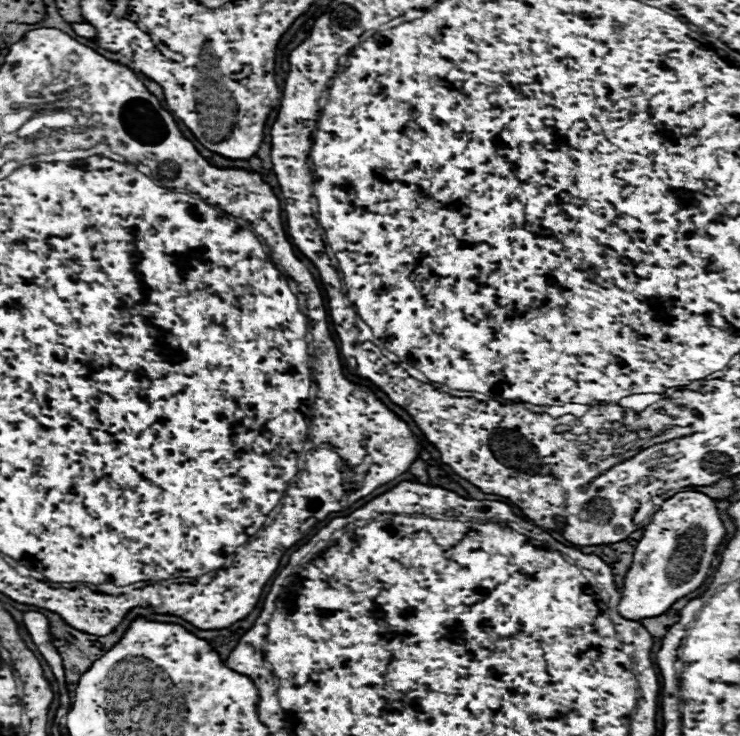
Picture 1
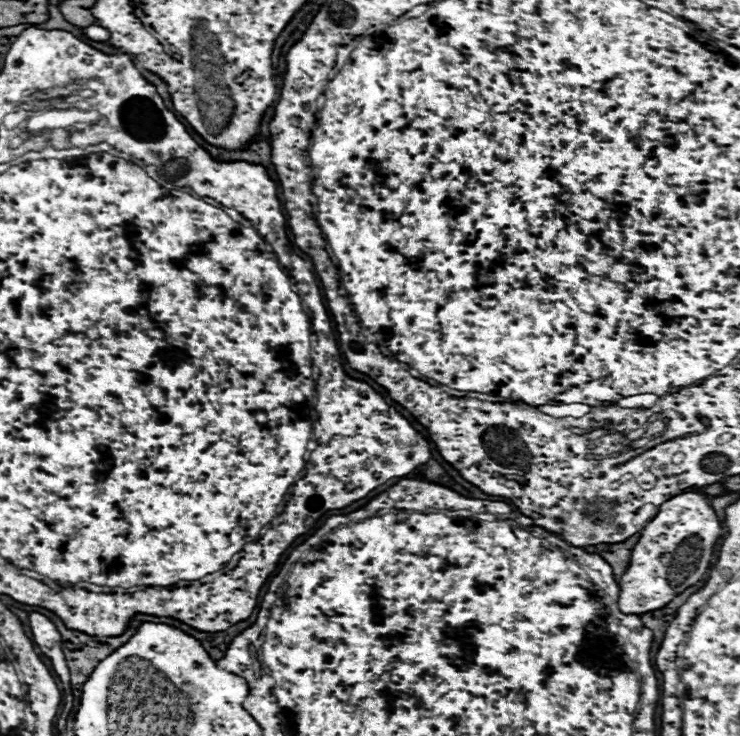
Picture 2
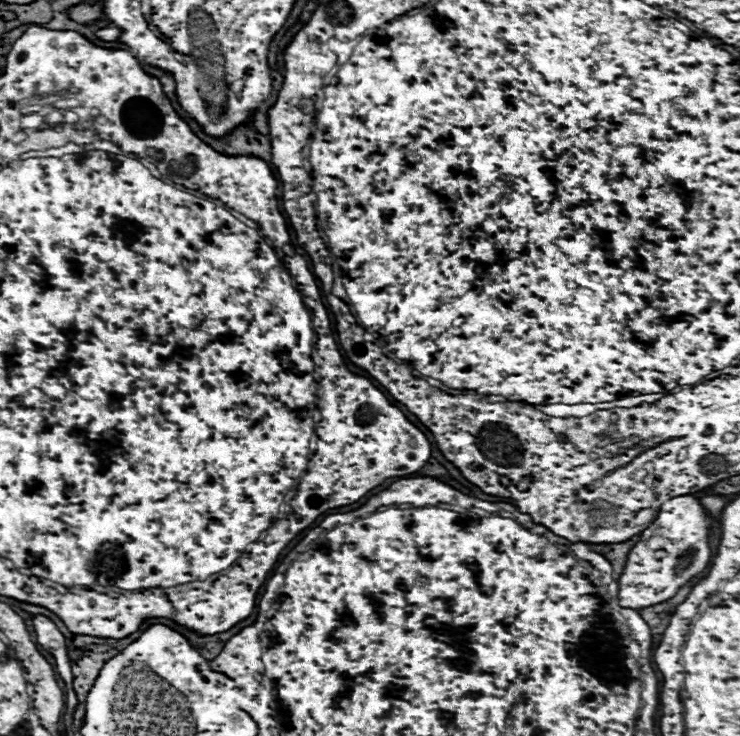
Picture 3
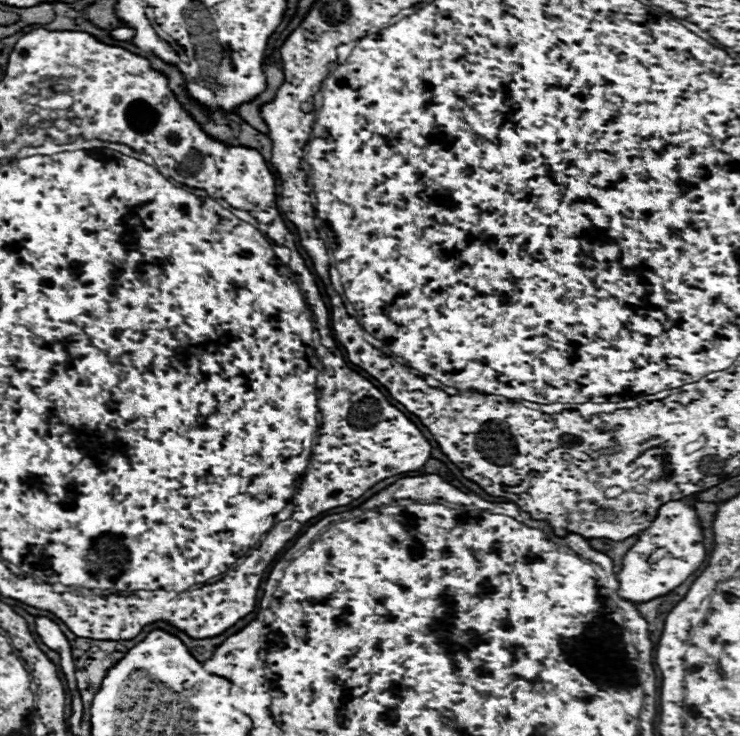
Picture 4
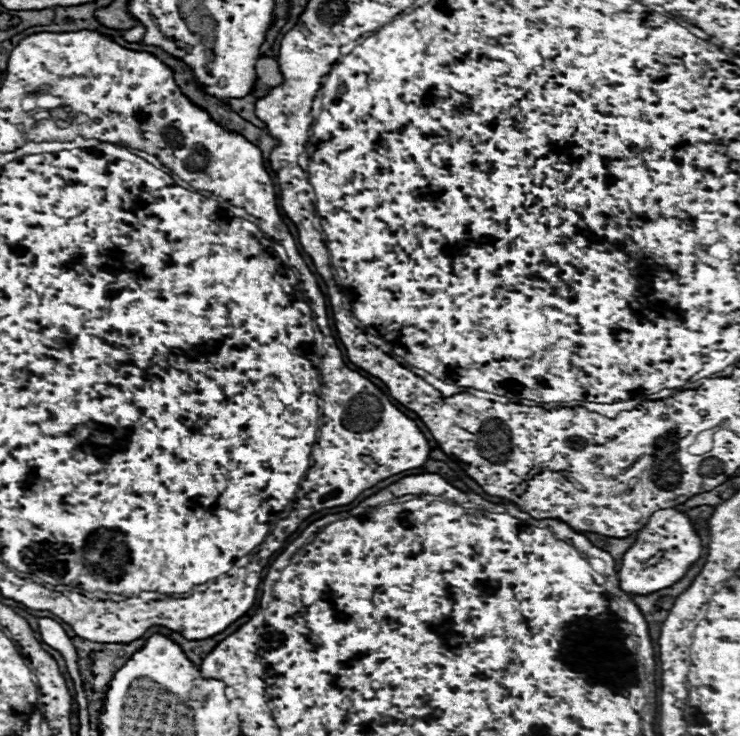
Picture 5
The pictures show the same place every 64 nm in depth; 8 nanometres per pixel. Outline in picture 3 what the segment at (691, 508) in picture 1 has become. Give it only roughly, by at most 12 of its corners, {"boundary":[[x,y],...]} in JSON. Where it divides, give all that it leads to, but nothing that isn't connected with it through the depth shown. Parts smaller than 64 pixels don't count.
{"boundary":[[694,496],[660,506],[628,552],[620,606],[674,596],[710,562]]}

